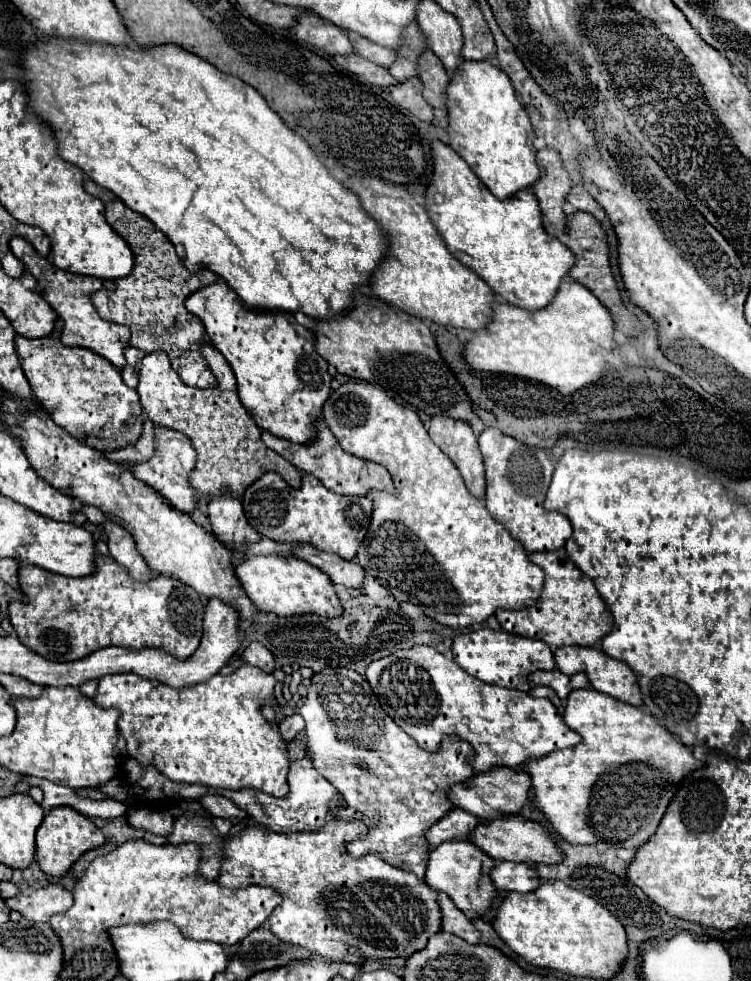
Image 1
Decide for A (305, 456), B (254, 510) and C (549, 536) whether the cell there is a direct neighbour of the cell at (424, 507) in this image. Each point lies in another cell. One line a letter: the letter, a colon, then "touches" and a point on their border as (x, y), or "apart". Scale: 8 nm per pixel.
A: touches (363, 459)
B: touches (368, 527)
C: touches (507, 530)

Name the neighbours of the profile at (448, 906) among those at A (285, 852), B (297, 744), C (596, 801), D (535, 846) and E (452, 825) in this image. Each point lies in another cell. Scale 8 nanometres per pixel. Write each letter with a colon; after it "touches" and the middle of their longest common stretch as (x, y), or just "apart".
A: touches (441, 910)
B: apart
C: apart
D: apart
E: apart

